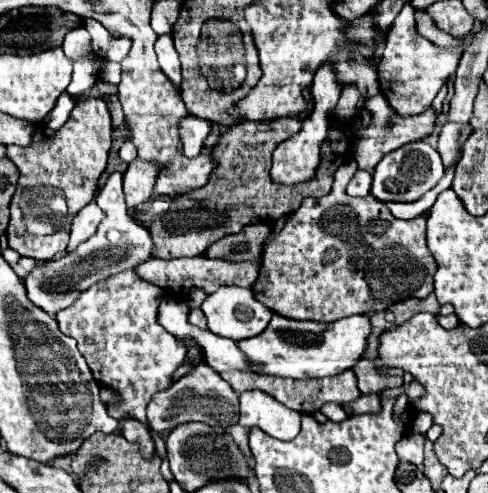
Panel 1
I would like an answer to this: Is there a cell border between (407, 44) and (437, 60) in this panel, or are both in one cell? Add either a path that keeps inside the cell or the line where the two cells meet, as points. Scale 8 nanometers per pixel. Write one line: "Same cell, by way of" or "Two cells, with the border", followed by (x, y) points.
Same cell, by way of (419, 58)

